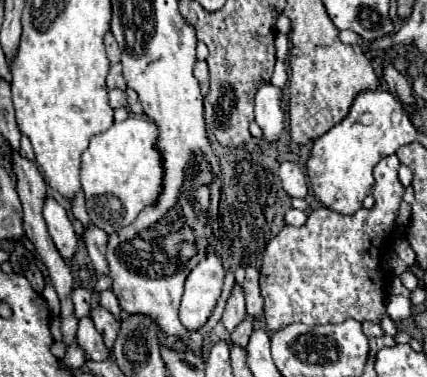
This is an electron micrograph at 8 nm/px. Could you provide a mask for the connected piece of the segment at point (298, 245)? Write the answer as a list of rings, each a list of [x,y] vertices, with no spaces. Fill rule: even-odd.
[[[396,155],[380,159],[378,165],[374,167],[374,179],[376,179],[372,193],[376,199],[374,209],[360,209],[354,215],[346,217],[332,209],[320,207],[310,213],[308,221],[302,227],[286,225],[266,245],[260,269],[260,289],[264,297],[264,315],[266,315],[264,321],[270,333],[294,321],[308,325],[328,325],[328,323],[342,323],[352,317],[356,321],[380,323],[380,317],[386,313],[384,301],[390,283],[388,273],[380,267],[380,253],[386,253],[388,247],[386,239],[394,227],[394,217],[404,195],[404,187],[398,181],[398,167],[400,159]]]

